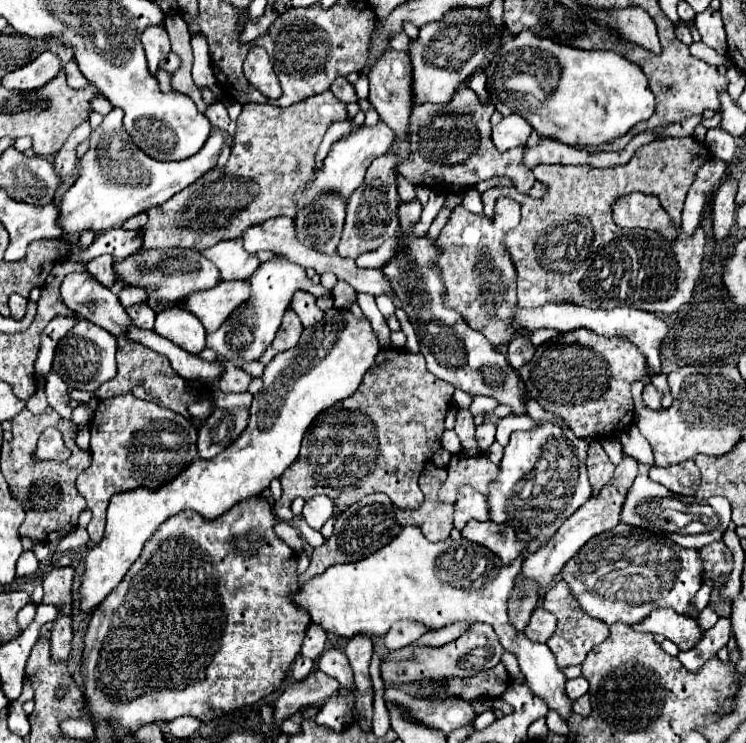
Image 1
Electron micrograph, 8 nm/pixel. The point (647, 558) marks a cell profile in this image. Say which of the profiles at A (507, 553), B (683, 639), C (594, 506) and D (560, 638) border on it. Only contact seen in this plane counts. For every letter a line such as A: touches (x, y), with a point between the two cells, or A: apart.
A: apart
B: touches (665, 607)
C: touches (584, 544)
D: touches (580, 605)

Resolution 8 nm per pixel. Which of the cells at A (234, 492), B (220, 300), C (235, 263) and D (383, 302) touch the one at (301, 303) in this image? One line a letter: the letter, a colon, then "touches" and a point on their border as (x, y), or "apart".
A: touches (317, 323)
B: apart
C: apart
D: apart

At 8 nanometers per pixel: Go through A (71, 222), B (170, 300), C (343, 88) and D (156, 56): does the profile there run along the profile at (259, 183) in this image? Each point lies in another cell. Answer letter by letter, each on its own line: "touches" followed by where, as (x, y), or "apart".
A: touches (181, 189)
B: touches (173, 246)
C: touches (337, 97)
D: apart

